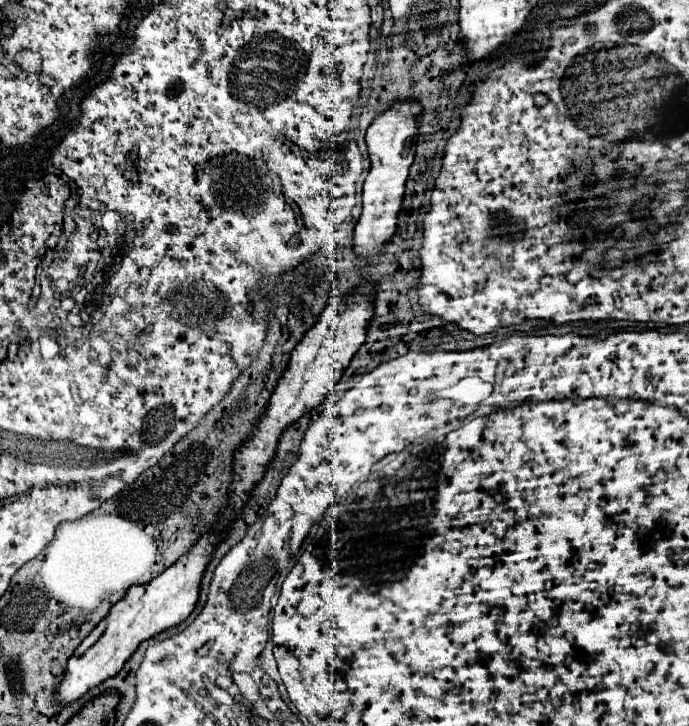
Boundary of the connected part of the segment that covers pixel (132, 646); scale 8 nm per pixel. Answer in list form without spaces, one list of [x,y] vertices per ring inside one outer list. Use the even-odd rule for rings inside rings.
[[[210,533],[208,537],[204,535],[190,553],[182,555],[162,575],[146,585],[128,589],[126,597],[110,609],[108,617],[82,641],[82,645],[76,647],[76,653],[68,659],[62,683],[56,687],[54,693],[54,701],[58,707],[68,707],[70,703],[84,697],[90,689],[102,685],[108,677],[114,677],[142,641],[148,641],[154,635],[180,625],[194,611],[200,591],[200,579],[210,561],[210,555],[214,551],[212,545],[216,545],[216,539],[218,537],[214,533]]]

